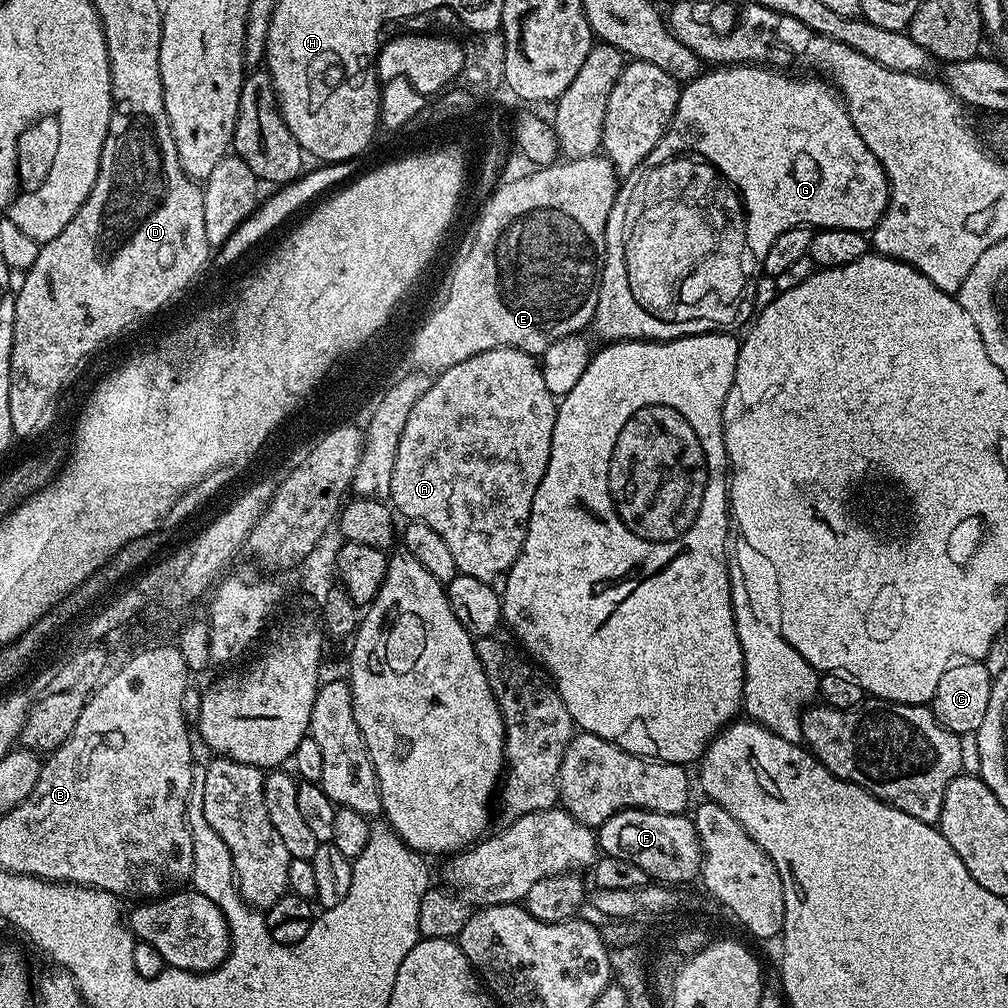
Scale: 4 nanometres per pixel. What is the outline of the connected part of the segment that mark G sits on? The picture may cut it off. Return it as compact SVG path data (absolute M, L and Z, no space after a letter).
M734 64L731 66L716 66L711 69L701 71L700 75L687 81L680 89L680 97L676 103L676 113L672 115L672 120L668 124L664 137L656 143L654 150L644 159L648 164L656 164L656 160L664 160L668 152L676 152L676 148L700 148L704 156L712 156L740 188L744 188L744 196L748 196L748 208L752 208L752 252L756 256L764 256L770 246L774 246L774 238L778 234L786 234L786 230L795 228L810 228L819 230L822 228L841 228L842 230L858 230L865 234L871 233L876 223L884 217L884 211L888 209L888 175L884 173L884 168L870 154L870 146L862 142L862 134L854 130L854 122L850 122L848 109L844 107L844 101L840 99L835 87L827 79L812 78L816 80L799 80L796 76L783 76L783 71L773 70L768 66L753 66L751 64Z

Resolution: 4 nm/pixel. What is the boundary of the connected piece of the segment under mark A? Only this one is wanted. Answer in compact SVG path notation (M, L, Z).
M496 348L474 354L466 358L466 362L458 362L439 373L433 379L430 390L426 390L426 394L422 394L422 398L414 402L410 418L406 418L406 430L402 430L402 442L398 442L398 458L394 458L394 478L390 481L391 507L399 515L401 512L404 518L426 522L426 526L431 526L436 533L442 534L442 539L446 541L446 547L456 563L457 573L461 576L494 581L499 575L507 573L522 550L530 510L534 506L534 494L538 494L538 482L542 482L542 474L546 474L550 462L558 407L557 397L552 396L550 390L546 390L546 378L542 378L540 366L541 361L535 355L516 348Z

